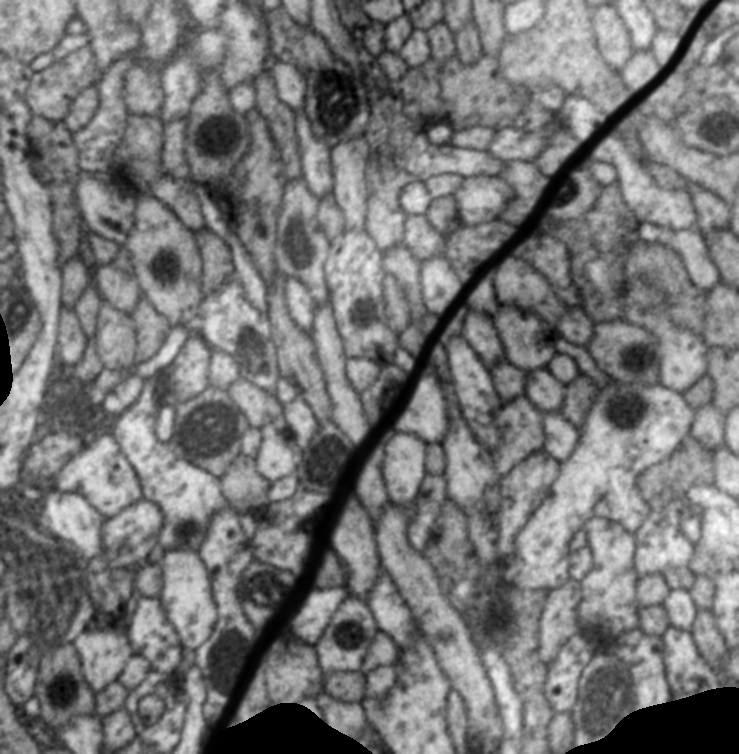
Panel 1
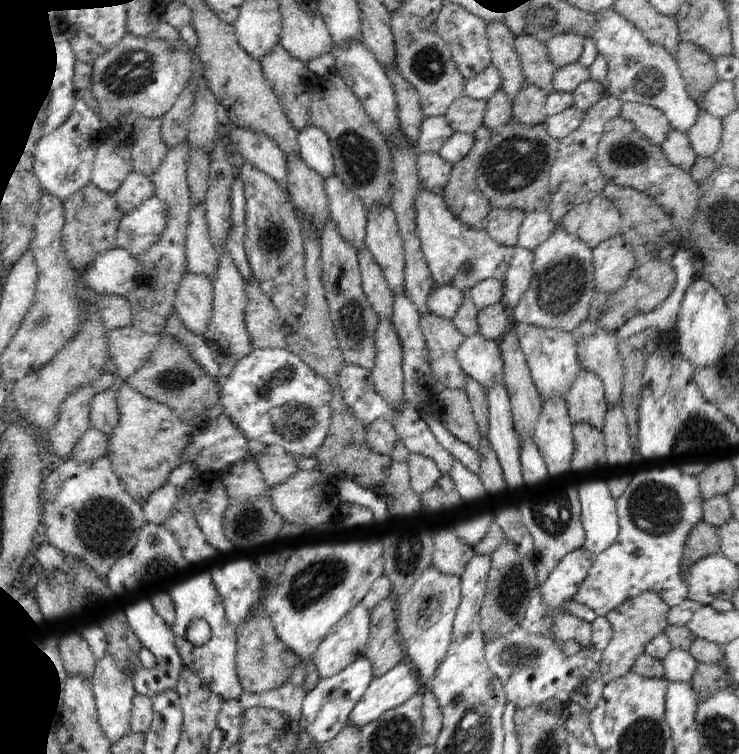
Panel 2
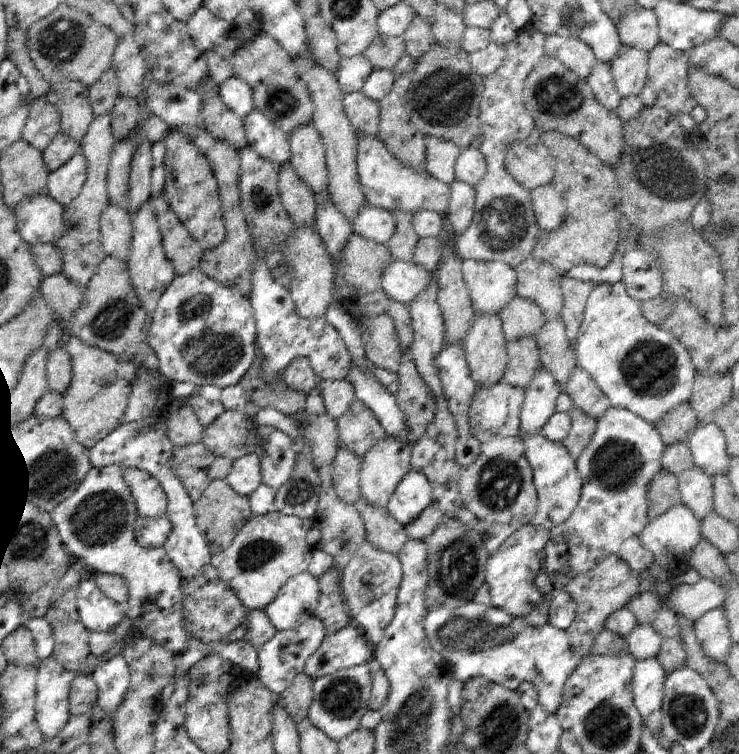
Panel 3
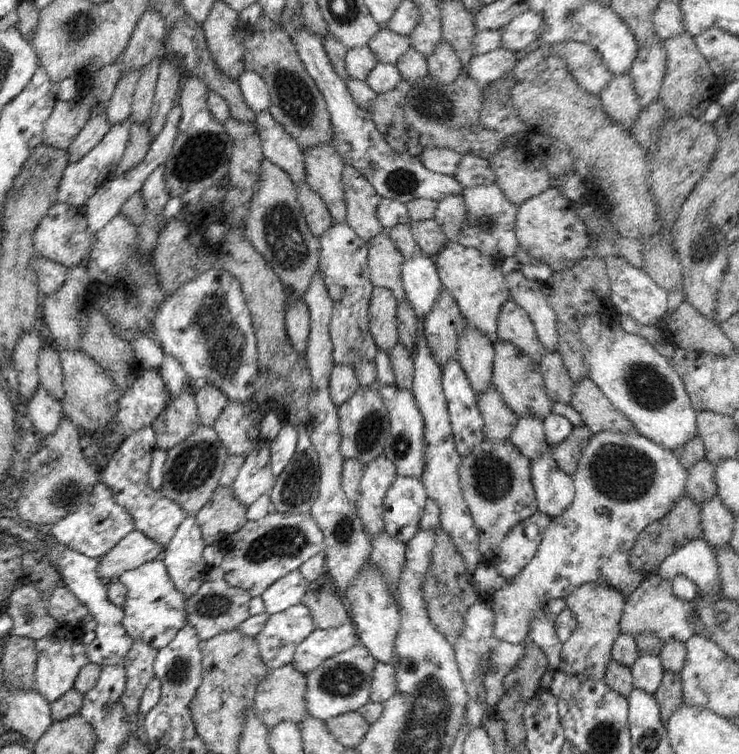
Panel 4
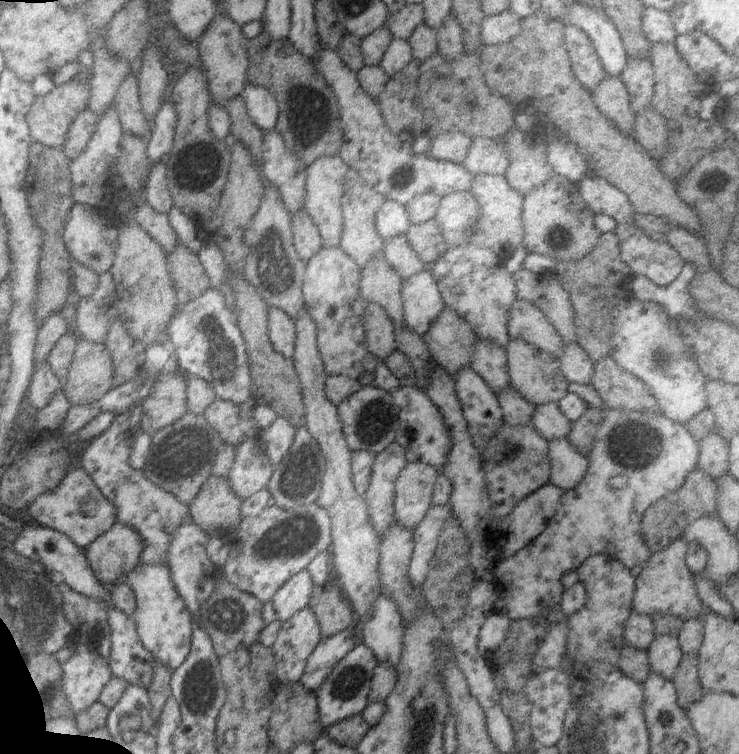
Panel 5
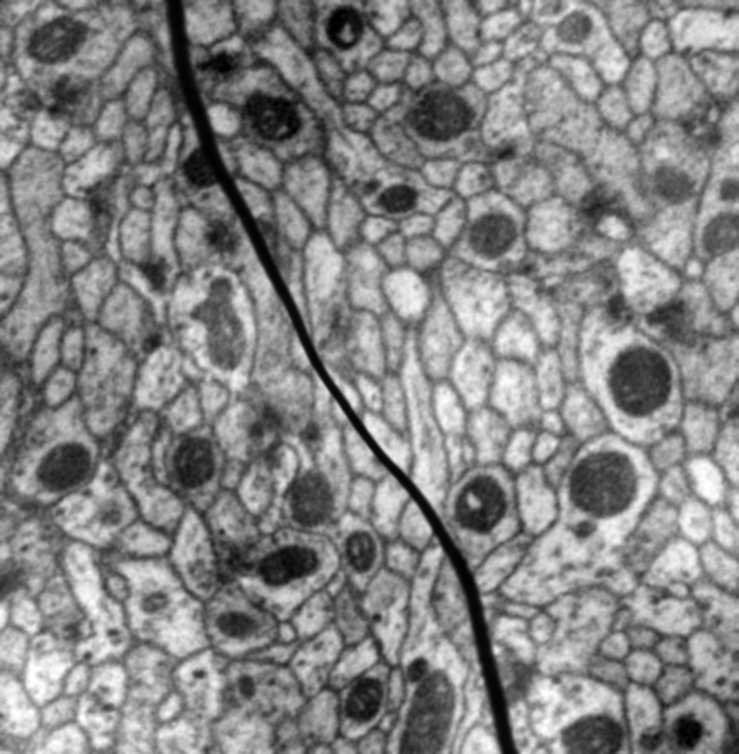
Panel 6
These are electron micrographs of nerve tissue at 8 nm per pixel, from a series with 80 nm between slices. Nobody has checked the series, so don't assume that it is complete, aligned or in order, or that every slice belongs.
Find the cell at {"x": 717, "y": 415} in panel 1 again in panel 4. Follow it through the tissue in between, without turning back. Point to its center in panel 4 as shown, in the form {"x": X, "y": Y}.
{"x": 701, "y": 482}

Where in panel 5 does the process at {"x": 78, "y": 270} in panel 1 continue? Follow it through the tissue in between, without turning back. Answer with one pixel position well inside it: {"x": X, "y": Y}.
{"x": 52, "y": 329}

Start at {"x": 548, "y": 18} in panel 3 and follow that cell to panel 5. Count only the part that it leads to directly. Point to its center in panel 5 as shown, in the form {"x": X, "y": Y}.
{"x": 556, "y": 2}

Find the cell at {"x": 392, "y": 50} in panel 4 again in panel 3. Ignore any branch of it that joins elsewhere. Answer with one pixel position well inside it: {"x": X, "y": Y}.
{"x": 384, "y": 53}

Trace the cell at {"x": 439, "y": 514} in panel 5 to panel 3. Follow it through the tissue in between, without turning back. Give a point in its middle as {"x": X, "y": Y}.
{"x": 417, "y": 723}

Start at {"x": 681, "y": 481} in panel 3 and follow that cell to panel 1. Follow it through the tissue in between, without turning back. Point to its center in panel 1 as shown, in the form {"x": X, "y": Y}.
{"x": 730, "y": 477}

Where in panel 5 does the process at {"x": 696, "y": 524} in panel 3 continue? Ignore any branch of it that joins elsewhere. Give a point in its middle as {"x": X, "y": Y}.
{"x": 724, "y": 560}

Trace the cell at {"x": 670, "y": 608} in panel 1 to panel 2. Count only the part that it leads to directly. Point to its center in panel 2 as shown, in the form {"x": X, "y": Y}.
{"x": 679, "y": 665}

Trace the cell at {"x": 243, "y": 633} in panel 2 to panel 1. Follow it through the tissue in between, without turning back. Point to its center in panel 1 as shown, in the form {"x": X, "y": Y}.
{"x": 270, "y": 596}

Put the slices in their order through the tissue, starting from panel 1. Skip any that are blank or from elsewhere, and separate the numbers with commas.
1, 5, 4, 6, 2, 3

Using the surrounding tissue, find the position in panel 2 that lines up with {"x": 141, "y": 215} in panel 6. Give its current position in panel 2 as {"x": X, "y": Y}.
{"x": 207, "y": 289}

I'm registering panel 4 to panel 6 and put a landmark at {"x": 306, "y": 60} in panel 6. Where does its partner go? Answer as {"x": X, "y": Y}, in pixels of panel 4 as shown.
{"x": 308, "y": 28}

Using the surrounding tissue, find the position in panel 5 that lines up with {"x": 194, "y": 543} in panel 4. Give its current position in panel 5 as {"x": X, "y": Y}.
{"x": 192, "y": 538}

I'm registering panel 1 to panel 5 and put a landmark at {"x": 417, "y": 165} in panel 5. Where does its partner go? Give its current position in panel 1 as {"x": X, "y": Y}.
{"x": 434, "y": 150}

